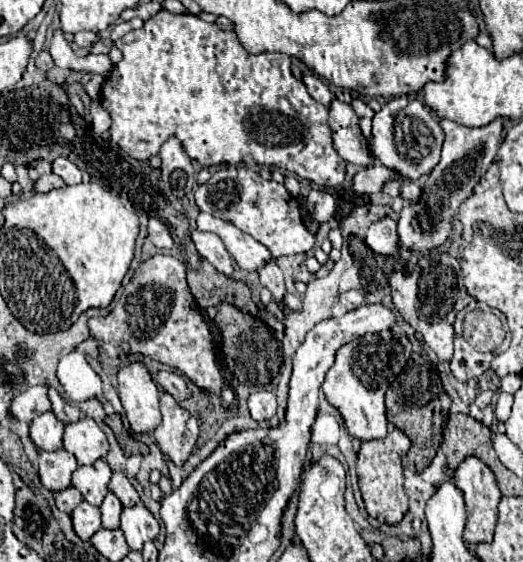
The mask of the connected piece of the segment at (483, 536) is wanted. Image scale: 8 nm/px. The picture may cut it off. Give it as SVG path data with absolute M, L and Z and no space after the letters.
M470 456L456 468L454 482L464 492L464 498L466 498L468 520L466 520L466 530L464 530L464 542L468 542L468 544L492 542L494 526L496 526L496 520L498 520L498 502L500 502L500 496L502 496L492 470L480 458Z

